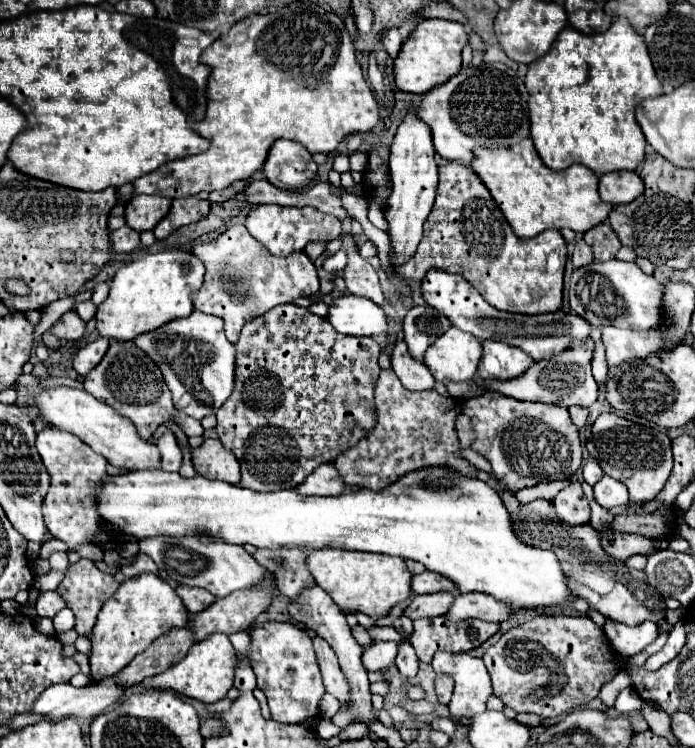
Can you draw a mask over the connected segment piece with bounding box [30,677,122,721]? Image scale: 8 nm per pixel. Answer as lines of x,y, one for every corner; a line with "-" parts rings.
110,677
94,687
76,689
70,683
50,685
32,705
32,715
42,715
44,719
60,721
62,717
84,717
92,719
100,715
108,705
112,705
122,693
110,685

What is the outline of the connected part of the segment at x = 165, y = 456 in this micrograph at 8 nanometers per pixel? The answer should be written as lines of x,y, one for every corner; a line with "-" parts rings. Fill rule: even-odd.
166,431
158,443
156,443
158,451
160,451
160,465
164,471
178,471
180,463
182,463
182,451
178,447
178,441
174,437
172,431

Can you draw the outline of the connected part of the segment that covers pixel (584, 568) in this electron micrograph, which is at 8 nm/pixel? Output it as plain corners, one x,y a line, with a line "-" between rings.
536,499
528,505
520,505
520,511
514,517
514,529
528,545
538,545
542,549
554,549
558,559
562,561
562,569
570,573
570,589
580,599
586,599
588,605
600,611
604,617
626,623
640,625
644,621
654,621
656,625
666,619
666,599
650,589
646,583
644,571
628,569
624,563
614,561
600,545
600,533
592,525
580,525
578,529
566,529
558,517
554,517
554,509
550,501

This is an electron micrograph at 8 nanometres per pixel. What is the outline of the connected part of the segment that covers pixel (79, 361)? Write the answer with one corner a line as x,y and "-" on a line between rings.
98,337
96,341
88,343
86,347
82,347
76,353
76,357
74,357
74,369
80,375
90,373
90,369
94,369
102,361
102,357
104,357
106,351
108,351
108,339
106,337

